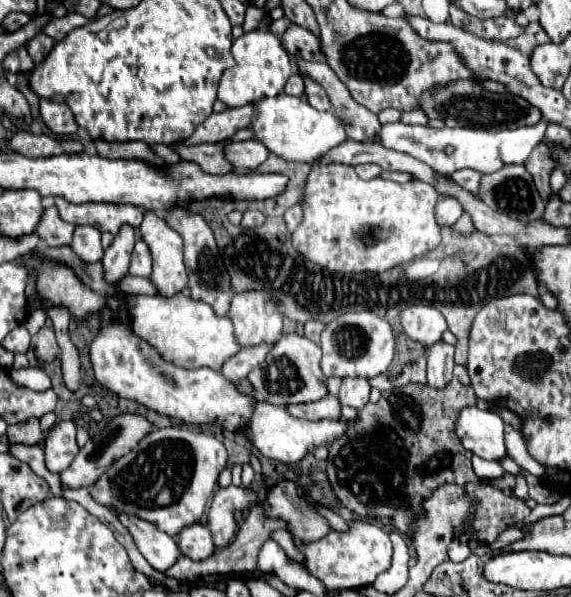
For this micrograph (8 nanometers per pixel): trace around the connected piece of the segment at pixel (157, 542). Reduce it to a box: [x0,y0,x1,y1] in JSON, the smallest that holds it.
[117,513,183,573]

